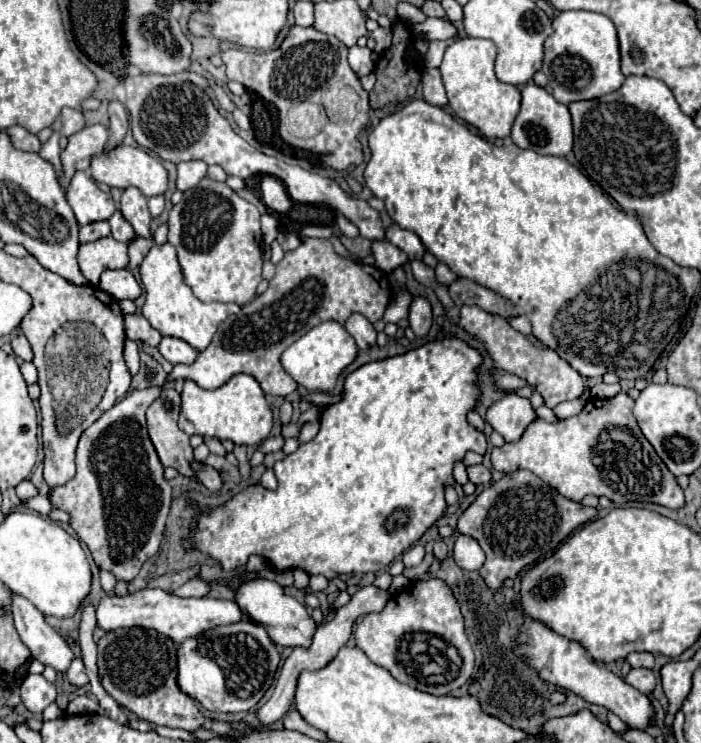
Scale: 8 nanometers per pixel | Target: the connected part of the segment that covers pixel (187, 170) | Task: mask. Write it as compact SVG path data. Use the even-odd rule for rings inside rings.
M191 160L191 162L181 162L177 164L177 190L185 192L195 188L201 178L207 174L207 164L201 160Z

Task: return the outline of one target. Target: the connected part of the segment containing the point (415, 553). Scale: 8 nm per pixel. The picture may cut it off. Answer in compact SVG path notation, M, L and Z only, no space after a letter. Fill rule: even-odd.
M422 545L410 547L403 555L402 561L406 568L413 567L422 562L425 556L425 548Z

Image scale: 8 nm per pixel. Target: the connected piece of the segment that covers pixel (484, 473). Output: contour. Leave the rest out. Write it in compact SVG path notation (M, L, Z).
M477 464L477 466L467 466L467 476L469 476L469 482L473 482L473 484L483 484L483 486L487 486L487 484L491 484L491 474L489 474L489 470L483 466L483 464Z

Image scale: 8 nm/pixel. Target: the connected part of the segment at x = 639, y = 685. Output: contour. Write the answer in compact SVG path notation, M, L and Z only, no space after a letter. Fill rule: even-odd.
M633 668L627 676L625 676L627 684L631 684L633 688L637 688L643 694L651 694L655 688L655 676L649 668Z

